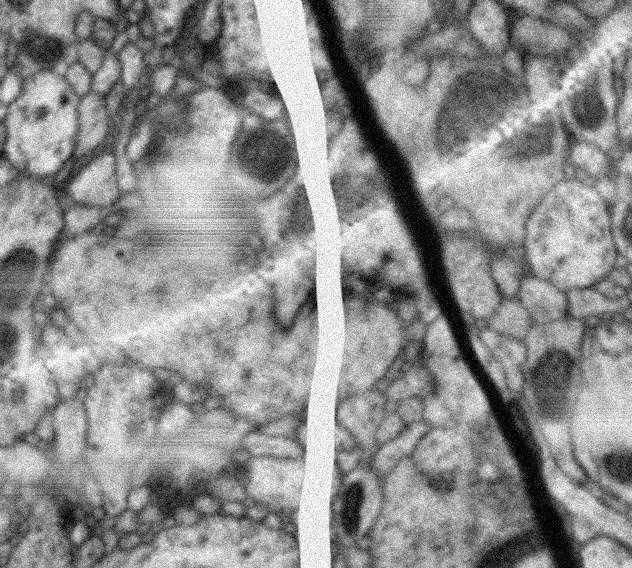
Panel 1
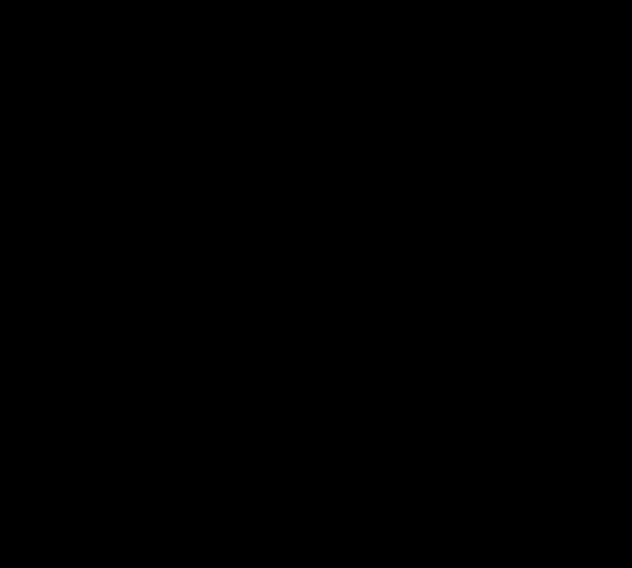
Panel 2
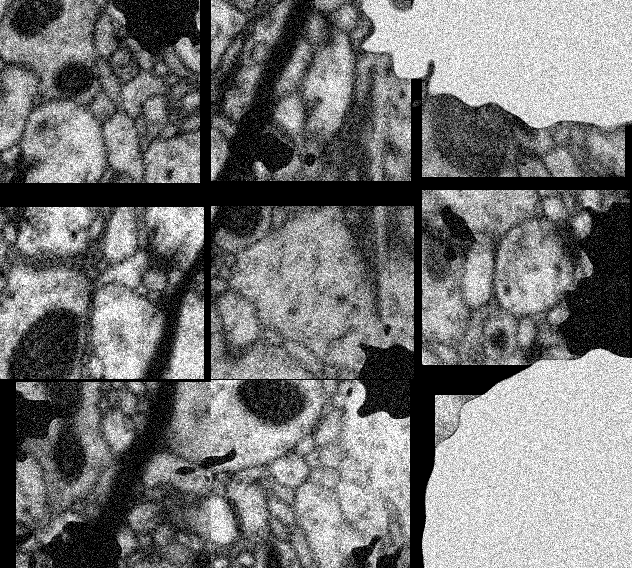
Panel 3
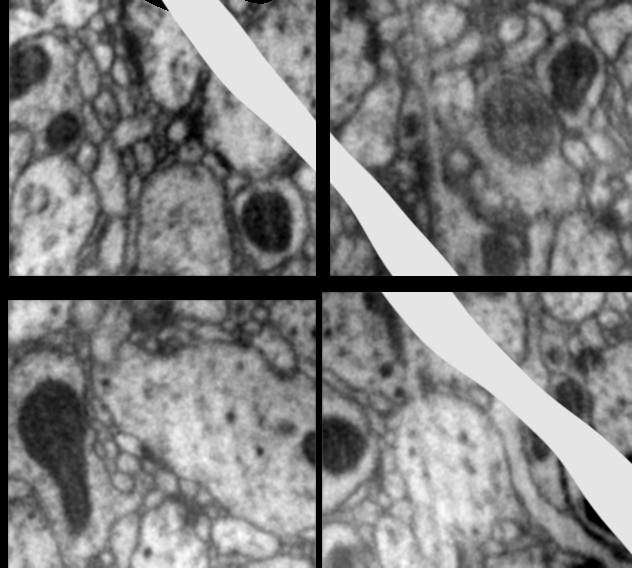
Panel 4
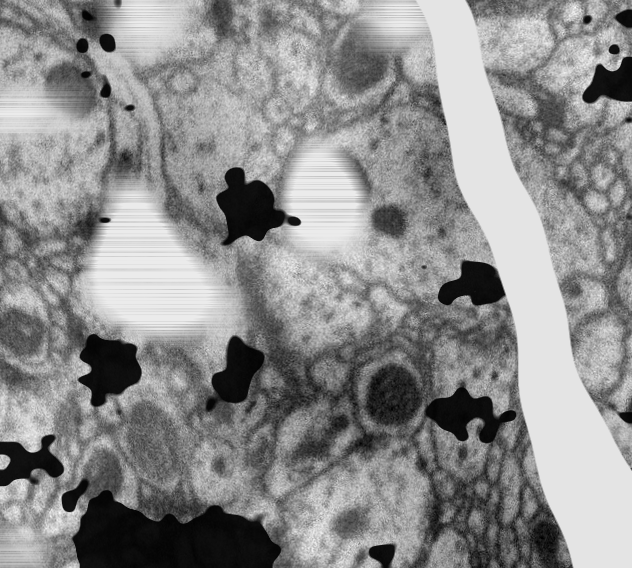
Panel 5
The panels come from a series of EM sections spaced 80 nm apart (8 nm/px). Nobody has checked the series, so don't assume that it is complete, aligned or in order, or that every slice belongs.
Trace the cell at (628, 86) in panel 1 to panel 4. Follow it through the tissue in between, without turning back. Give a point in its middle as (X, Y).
(630, 68)

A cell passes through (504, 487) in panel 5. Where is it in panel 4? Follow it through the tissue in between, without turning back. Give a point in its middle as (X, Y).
(109, 177)

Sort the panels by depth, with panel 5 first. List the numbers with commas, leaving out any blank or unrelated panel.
5, 4, 3, 1

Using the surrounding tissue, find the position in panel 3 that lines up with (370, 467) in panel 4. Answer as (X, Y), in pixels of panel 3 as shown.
(312, 429)

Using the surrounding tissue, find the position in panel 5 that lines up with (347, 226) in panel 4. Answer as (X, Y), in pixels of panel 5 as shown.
(308, 386)

